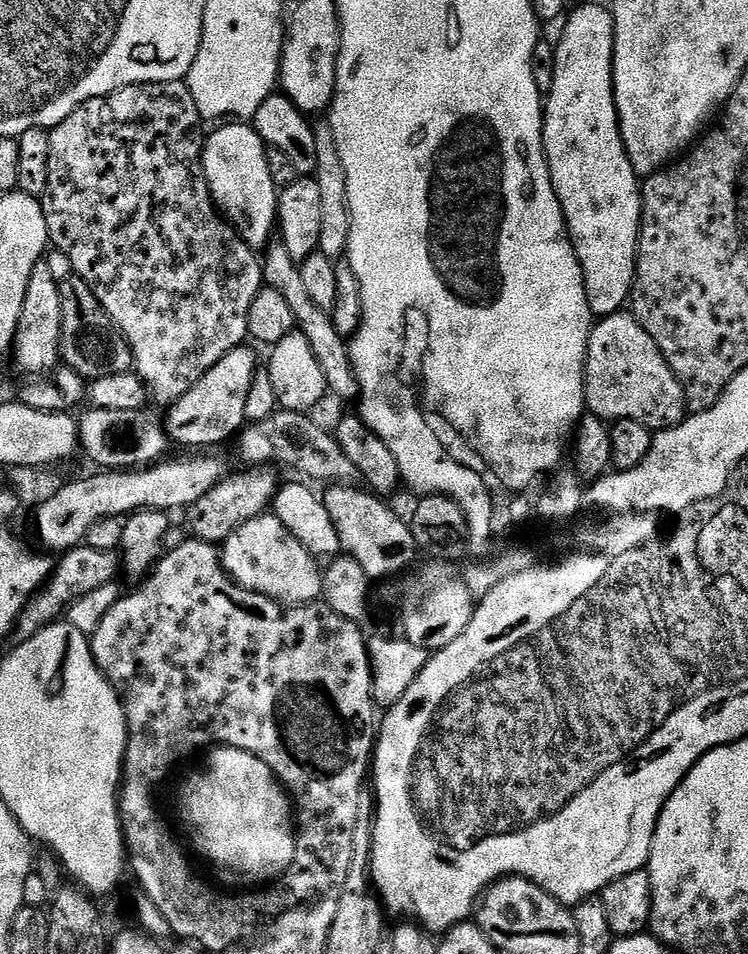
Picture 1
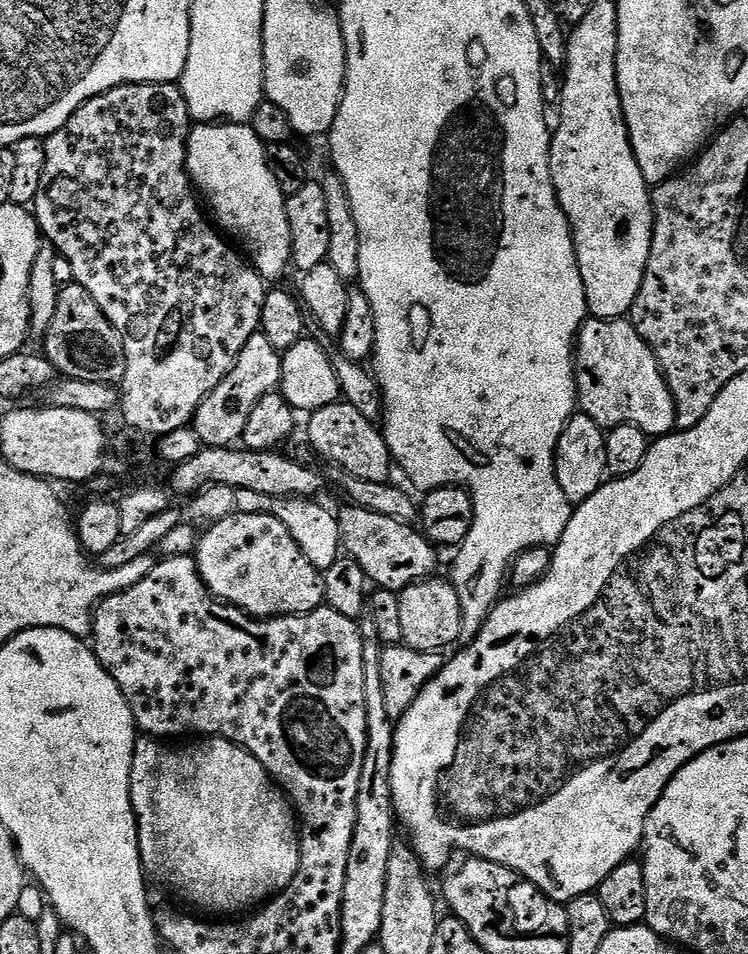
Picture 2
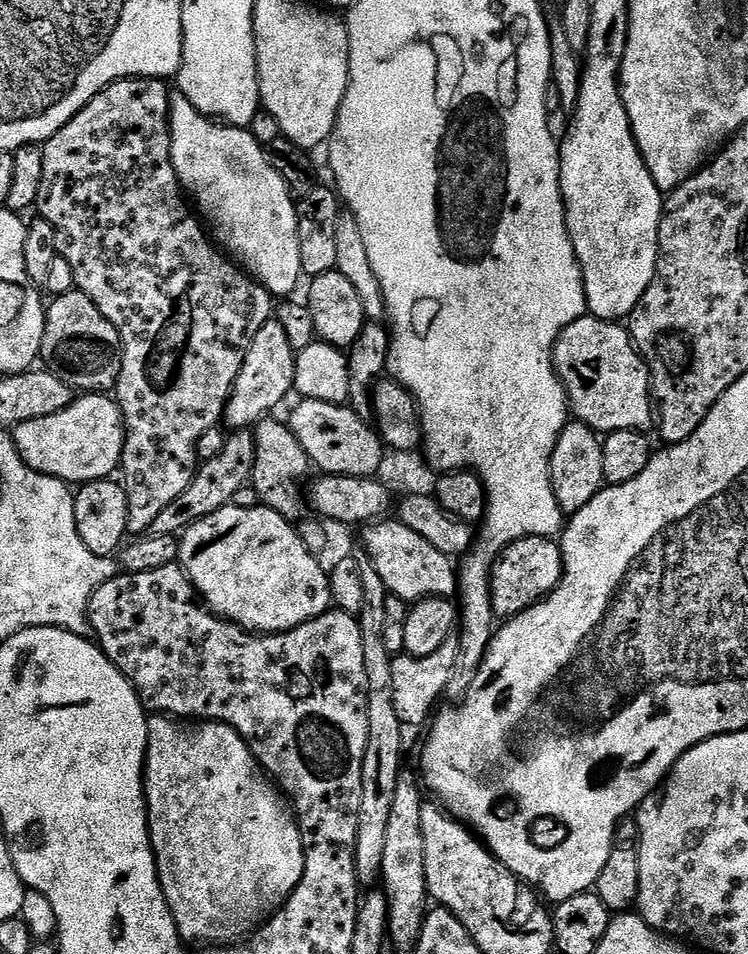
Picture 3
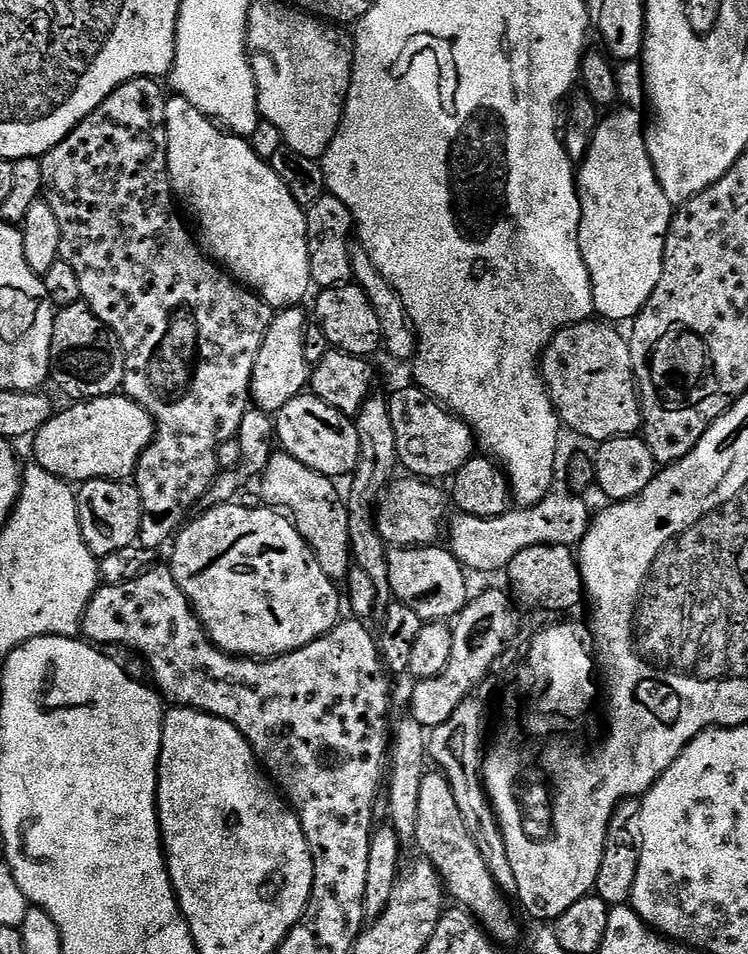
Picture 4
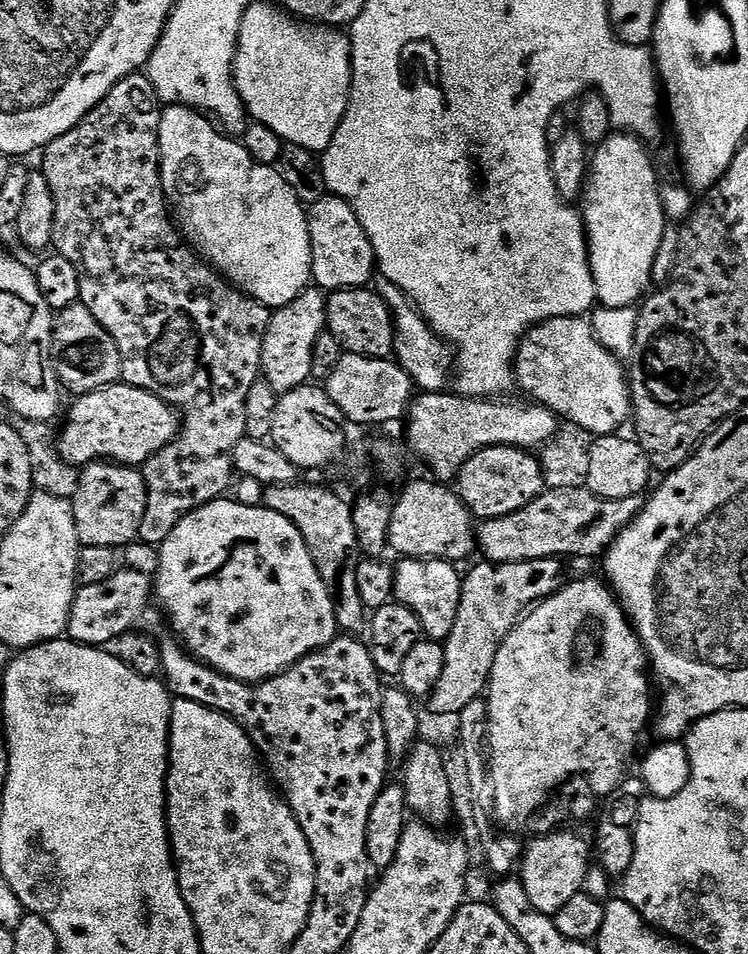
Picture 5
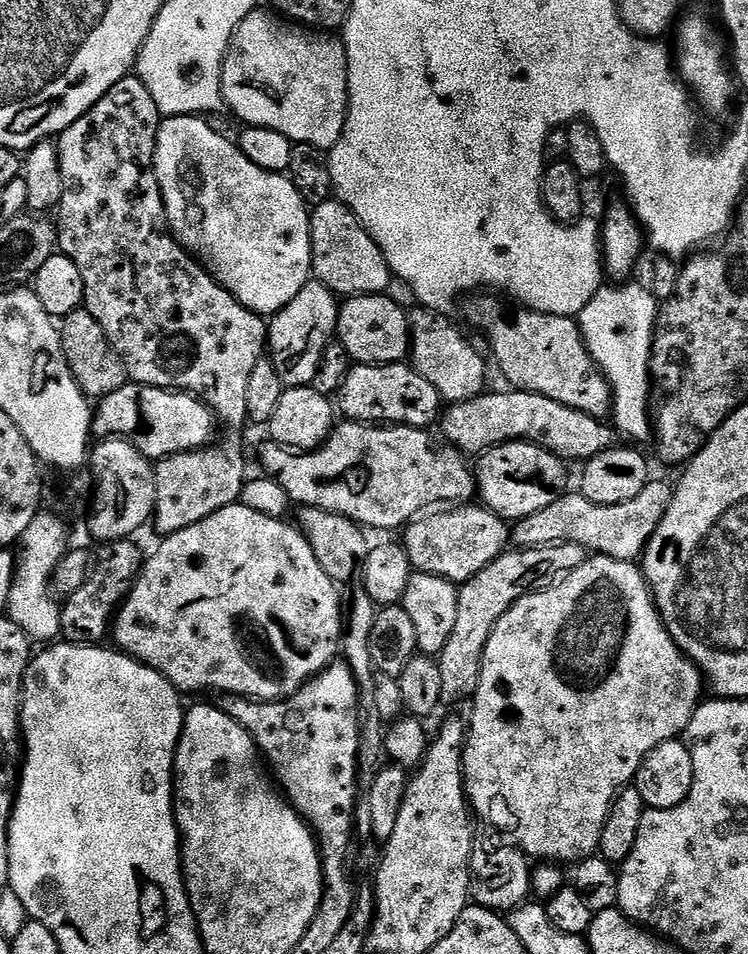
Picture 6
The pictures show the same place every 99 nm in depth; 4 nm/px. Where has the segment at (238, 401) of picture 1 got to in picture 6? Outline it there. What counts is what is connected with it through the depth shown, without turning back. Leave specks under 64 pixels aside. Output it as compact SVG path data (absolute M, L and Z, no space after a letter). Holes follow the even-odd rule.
M312 278L294 294L294 298L280 312L271 317L268 324L267 355L278 370L285 389L307 388L324 357L324 351L336 336L336 323L340 317L340 304L335 292L320 280Z

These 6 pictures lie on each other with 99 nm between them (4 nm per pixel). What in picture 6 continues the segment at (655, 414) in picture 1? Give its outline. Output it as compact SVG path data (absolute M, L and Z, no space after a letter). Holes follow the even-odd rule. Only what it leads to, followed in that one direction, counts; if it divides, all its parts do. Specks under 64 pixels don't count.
M476 294L468 304L468 320L476 328L481 328L488 335L488 344L496 355L496 364L500 372L509 380L516 390L542 394L554 398L562 406L582 410L591 416L607 417L612 410L612 388L604 377L590 350L584 345L584 335L580 332L579 323L571 316L551 316L534 312L523 306L507 308L500 304L501 297L496 294Z

